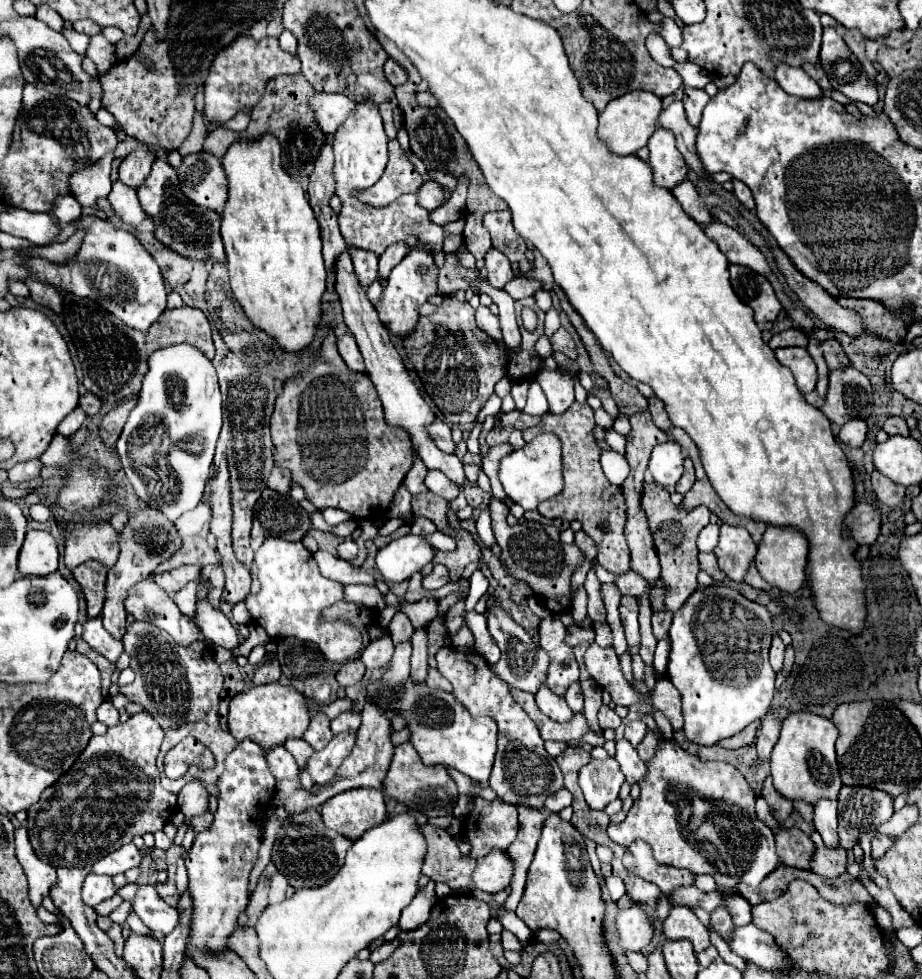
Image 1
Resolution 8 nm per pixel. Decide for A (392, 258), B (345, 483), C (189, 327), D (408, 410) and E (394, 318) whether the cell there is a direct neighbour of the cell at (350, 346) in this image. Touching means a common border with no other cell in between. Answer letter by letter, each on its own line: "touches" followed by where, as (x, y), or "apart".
A: apart
B: touches (343, 359)
C: apart
D: touches (359, 350)
E: apart

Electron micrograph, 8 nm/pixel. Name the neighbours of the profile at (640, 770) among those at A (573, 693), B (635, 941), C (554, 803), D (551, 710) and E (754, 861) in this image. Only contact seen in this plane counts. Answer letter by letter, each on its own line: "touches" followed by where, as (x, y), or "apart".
A: apart
B: apart
C: apart
D: apart
E: touches (647, 772)

